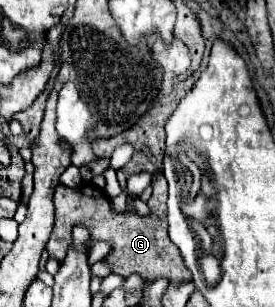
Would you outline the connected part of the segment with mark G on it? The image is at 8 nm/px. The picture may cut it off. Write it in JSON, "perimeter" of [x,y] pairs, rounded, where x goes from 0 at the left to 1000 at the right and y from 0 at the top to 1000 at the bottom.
{"perimeter":[[[585,557],[556,564],[549,603],[556,603],[556,629],[542,642],[549,694],[527,707],[513,707],[498,694],[462,694],[462,687],[425,694],[389,642],[389,629],[331,596],[309,596],[280,616],[215,603],[200,616],[200,739],[171,785],[164,818],[178,824],[178,837],[193,837],[222,857],[236,844],[251,805],[265,798],[265,739],[302,733],[324,752],[331,785],[404,792],[404,818],[375,837],[375,850],[404,870],[404,889],[440,896],[440,902],[469,902],[469,896],[498,889],[535,922],[556,922],[585,902],[600,902],[629,928],[687,922],[695,889],[665,870],[665,837],[658,837],[651,811],[607,772],[607,668],[600,668],[607,590],[593,583]]]}

